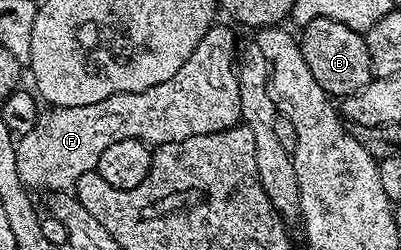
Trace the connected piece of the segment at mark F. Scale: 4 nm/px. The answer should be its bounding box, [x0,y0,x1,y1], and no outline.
[16,24,240,192]

